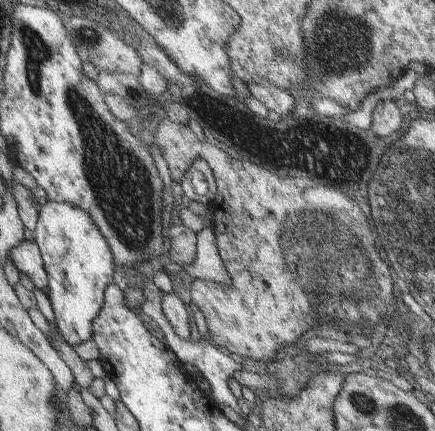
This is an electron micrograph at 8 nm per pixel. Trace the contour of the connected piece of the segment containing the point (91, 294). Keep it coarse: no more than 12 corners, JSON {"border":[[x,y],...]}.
{"border":[[41,201],[33,242],[68,345],[89,340],[112,252],[76,205]]}

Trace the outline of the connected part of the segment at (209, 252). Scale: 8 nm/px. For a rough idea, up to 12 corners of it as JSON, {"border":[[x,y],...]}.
{"border":[[213,231],[196,233],[195,259],[182,270],[192,280],[227,284]]}

